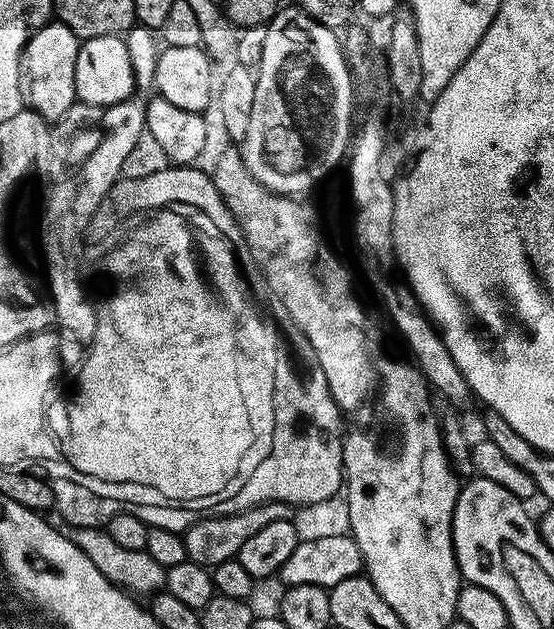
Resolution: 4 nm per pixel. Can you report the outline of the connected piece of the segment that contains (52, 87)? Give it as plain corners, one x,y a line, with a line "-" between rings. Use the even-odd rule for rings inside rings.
50,20
33,31
19,60
19,92
28,109
36,110
46,120
64,119
68,115
70,108
78,101
75,60
79,56
81,43
82,39
59,20

